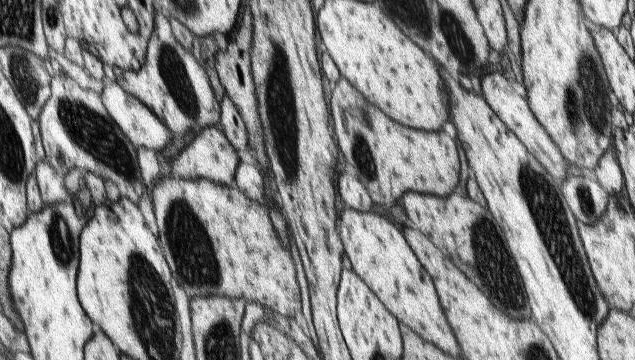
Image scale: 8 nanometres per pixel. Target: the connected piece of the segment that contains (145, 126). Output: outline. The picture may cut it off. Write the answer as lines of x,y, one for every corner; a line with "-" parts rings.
104,78
102,101
107,110
130,138
137,149
148,148
156,152
165,150
165,146
175,138
170,128
147,108
136,96
129,94
118,81

